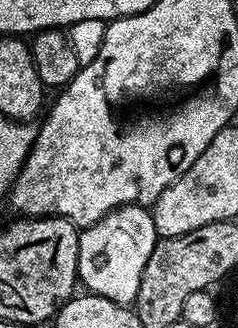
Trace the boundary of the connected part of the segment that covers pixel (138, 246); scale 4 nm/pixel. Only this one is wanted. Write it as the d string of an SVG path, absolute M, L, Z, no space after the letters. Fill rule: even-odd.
M138 203L114 209L93 227L83 228L78 241L76 270L83 290L115 303L135 304L138 285L142 285L142 269L146 269L146 261L150 261L150 253L154 253L157 238L151 210Z

